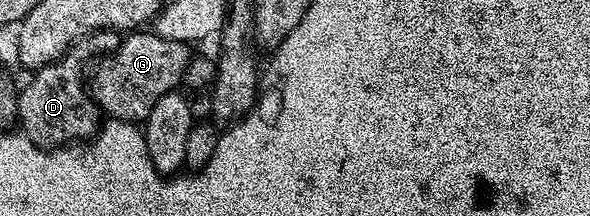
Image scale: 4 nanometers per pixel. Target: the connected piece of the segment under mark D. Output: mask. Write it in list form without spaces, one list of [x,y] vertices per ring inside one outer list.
[[[99,30],[93,34],[87,35],[80,39],[69,48],[68,51],[56,62],[49,62],[42,66],[32,76],[29,83],[22,85],[18,93],[18,118],[20,133],[27,136],[37,146],[46,148],[56,148],[66,144],[76,144],[82,140],[89,140],[96,135],[102,121],[103,112],[98,108],[93,100],[92,94],[87,89],[87,78],[81,69],[84,68],[85,62],[92,63],[102,56],[108,55],[116,50],[117,45],[121,43],[122,35],[116,30]]]

